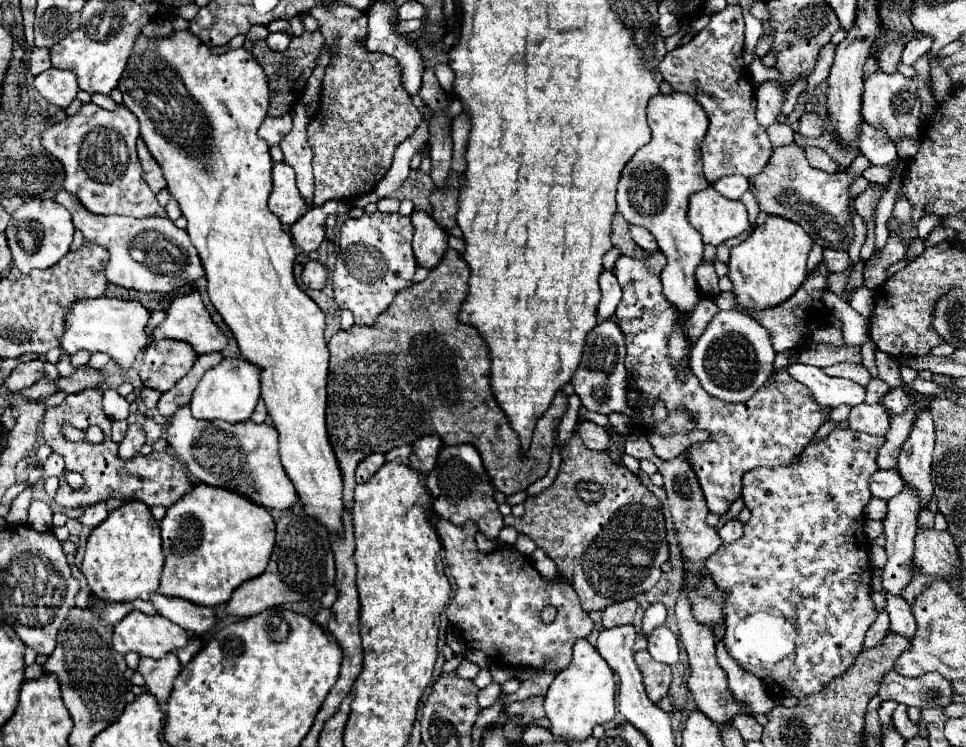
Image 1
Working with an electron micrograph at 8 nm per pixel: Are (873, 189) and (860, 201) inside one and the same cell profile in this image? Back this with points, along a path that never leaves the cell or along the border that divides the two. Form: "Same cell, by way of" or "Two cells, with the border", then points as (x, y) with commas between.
Same cell, by way of (866, 196)

